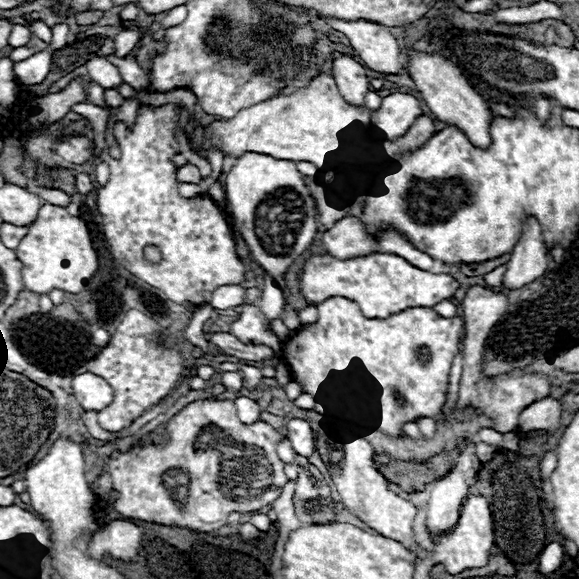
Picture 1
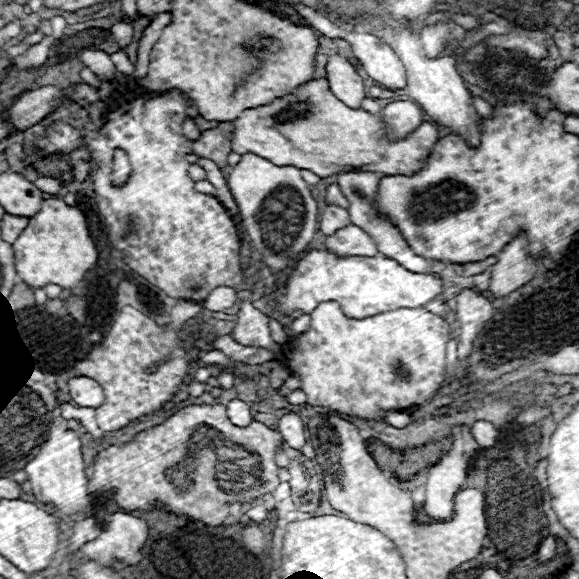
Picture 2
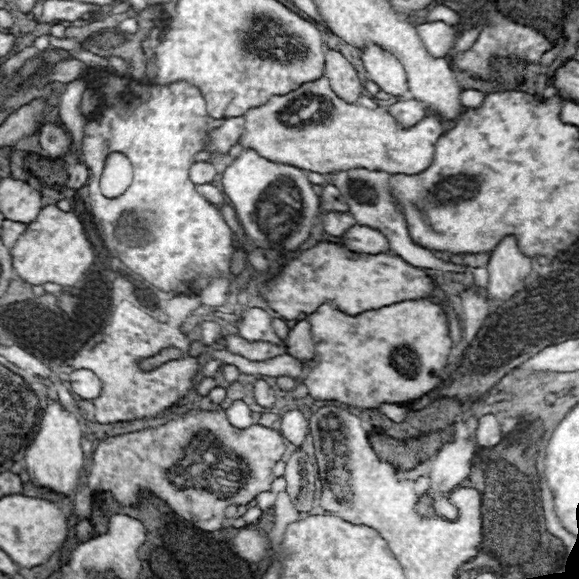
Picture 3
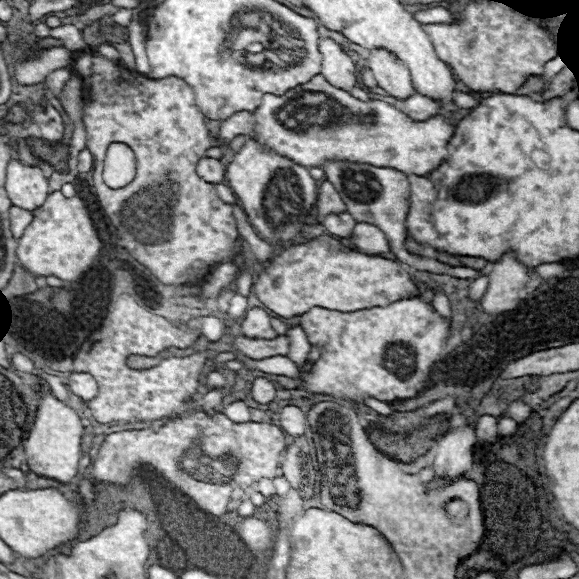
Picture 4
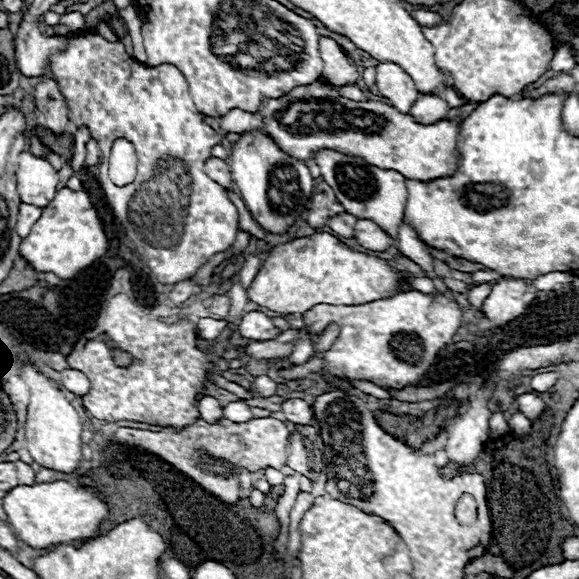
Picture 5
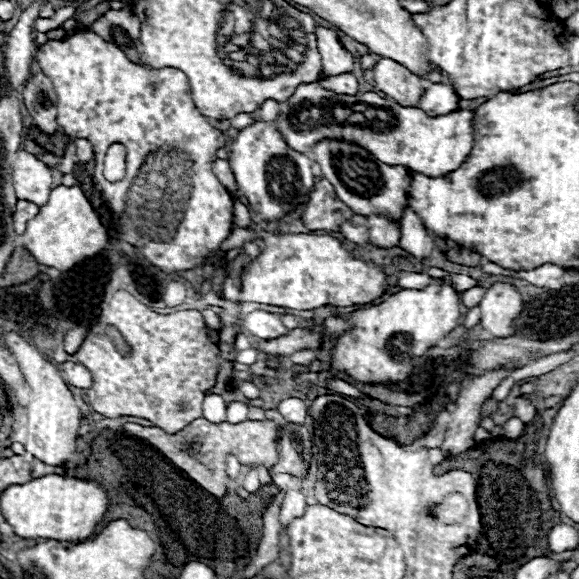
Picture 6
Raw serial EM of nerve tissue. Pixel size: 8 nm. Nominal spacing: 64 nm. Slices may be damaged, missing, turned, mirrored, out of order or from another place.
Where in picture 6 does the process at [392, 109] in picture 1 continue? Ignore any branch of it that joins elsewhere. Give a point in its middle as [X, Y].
[440, 98]

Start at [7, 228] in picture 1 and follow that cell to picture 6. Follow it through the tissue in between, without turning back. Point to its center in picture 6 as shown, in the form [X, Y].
[25, 211]

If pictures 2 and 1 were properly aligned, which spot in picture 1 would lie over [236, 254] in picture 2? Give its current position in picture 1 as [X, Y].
[232, 253]

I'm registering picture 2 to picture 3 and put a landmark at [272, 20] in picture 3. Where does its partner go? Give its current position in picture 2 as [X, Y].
[263, 22]

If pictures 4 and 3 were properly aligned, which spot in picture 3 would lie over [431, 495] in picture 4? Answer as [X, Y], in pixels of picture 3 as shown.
[430, 496]

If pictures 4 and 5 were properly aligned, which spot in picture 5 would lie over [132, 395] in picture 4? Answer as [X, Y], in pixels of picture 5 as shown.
[128, 397]

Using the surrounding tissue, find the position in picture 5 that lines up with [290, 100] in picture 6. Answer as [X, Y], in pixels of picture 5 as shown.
[287, 101]

